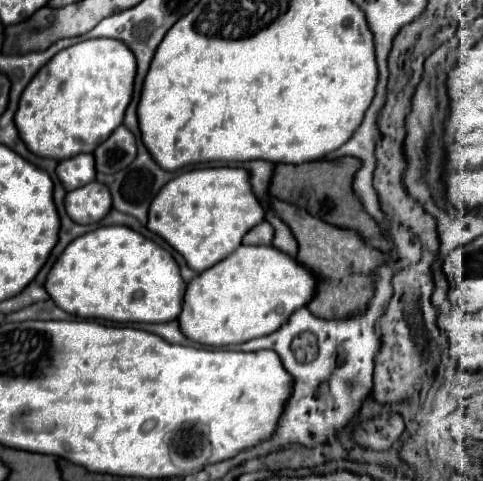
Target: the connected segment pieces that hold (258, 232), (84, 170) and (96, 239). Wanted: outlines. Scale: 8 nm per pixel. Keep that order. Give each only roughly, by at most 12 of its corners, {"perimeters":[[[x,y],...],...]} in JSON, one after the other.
{"perimeters":[[[268,221],[252,227],[244,245],[270,245],[274,229]],[[88,153],[64,159],[56,175],[64,189],[94,181],[94,157]],[[130,227],[76,237],[46,291],[76,317],[166,323],[186,283]]]}

